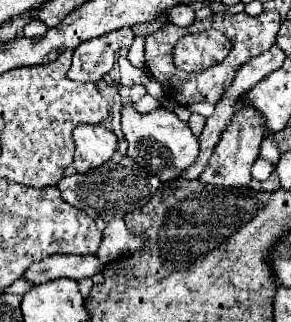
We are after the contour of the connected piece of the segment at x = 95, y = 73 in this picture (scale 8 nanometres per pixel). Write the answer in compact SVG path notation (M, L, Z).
M131 27L117 29L115 33L107 33L81 43L75 49L73 65L69 69L69 77L75 81L99 81L105 73L111 71L115 63L115 55L119 49L129 49L133 43Z

